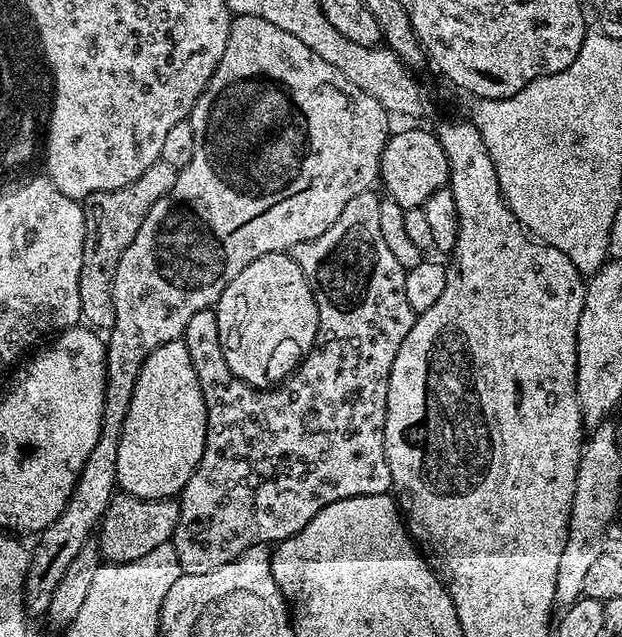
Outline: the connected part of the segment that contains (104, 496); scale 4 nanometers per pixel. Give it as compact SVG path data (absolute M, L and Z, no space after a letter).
M236 16L233 19L226 50L222 50L222 62L218 62L206 90L200 95L194 106L190 119L194 126L194 155L190 158L190 162L186 162L184 168L177 171L176 181L170 194L158 198L158 202L154 202L154 206L150 206L150 214L146 214L142 226L138 226L138 234L134 238L134 242L130 242L130 246L126 246L126 250L122 254L122 258L118 258L118 266L114 270L112 309L116 317L114 326L107 333L104 349L106 390L104 391L102 430L98 434L98 442L94 442L94 450L90 450L90 458L86 458L82 470L78 474L76 485L62 514L58 514L58 518L54 518L54 522L50 522L50 526L42 529L35 537L36 545L34 543L31 545L24 583L24 609L32 618L43 617L47 613L50 601L54 598L54 589L58 587L62 574L66 574L66 569L74 559L74 554L78 554L78 550L82 550L82 546L89 543L91 536L88 535L91 532L93 535L97 531L100 520L106 514L112 497L117 491L118 442L122 438L126 410L130 410L130 398L134 398L134 382L138 382L142 362L146 362L148 355L158 346L166 346L166 342L181 339L190 318L194 318L194 314L198 314L198 310L206 310L215 306L220 300L222 290L226 290L226 286L230 282L234 282L234 278L238 278L238 274L242 274L242 270L246 270L246 266L250 266L250 262L254 262L266 254L288 252L294 246L298 246L298 242L310 242L314 238L318 238L318 234L326 234L326 230L330 230L330 226L334 226L334 222L338 222L338 214L342 214L342 210L346 210L346 202L350 202L350 198L355 198L357 194L369 191L373 187L372 183L374 185L377 183L382 150L390 135L390 127L388 128L390 114L377 100L370 98L370 94L366 94L366 90L358 90L358 86L354 86L354 82L350 82L350 78L346 78L346 74L342 74L342 70L334 70L334 66L330 66L330 62L318 58L318 54L314 54L314 50L310 50L310 46L298 42L298 38L294 38L294 34L286 34L286 30L278 30L278 26L274 26L274 22L266 22L262 18L253 16Z

